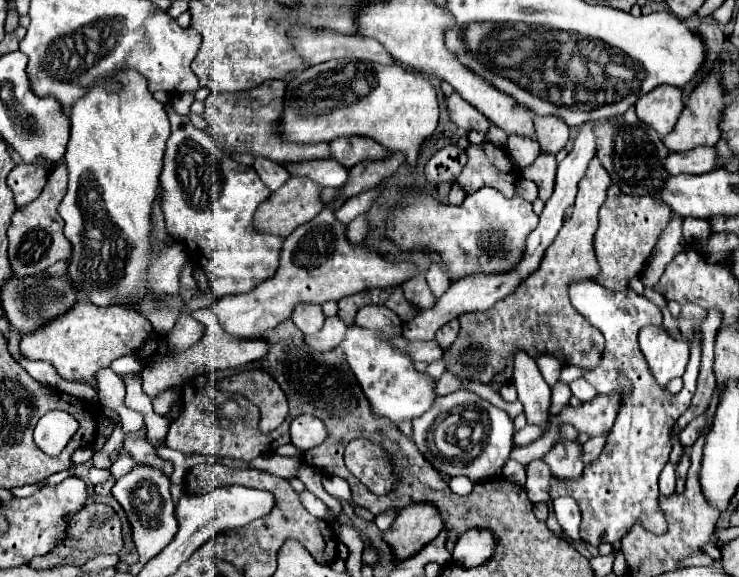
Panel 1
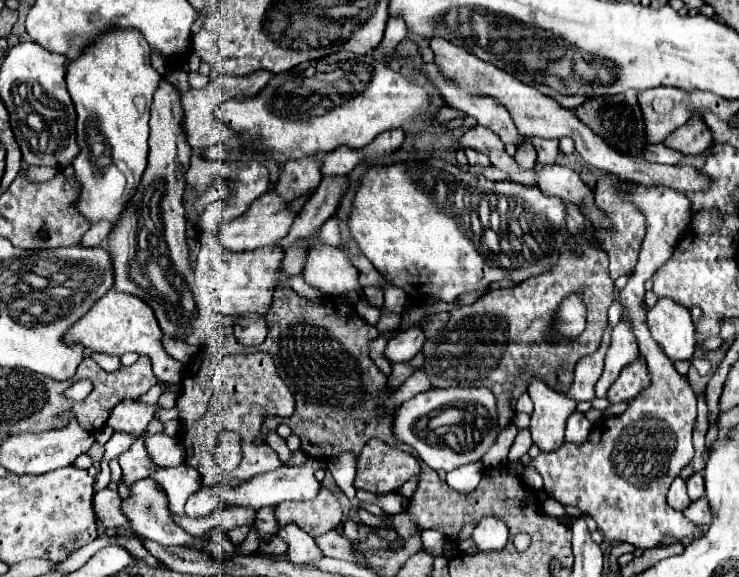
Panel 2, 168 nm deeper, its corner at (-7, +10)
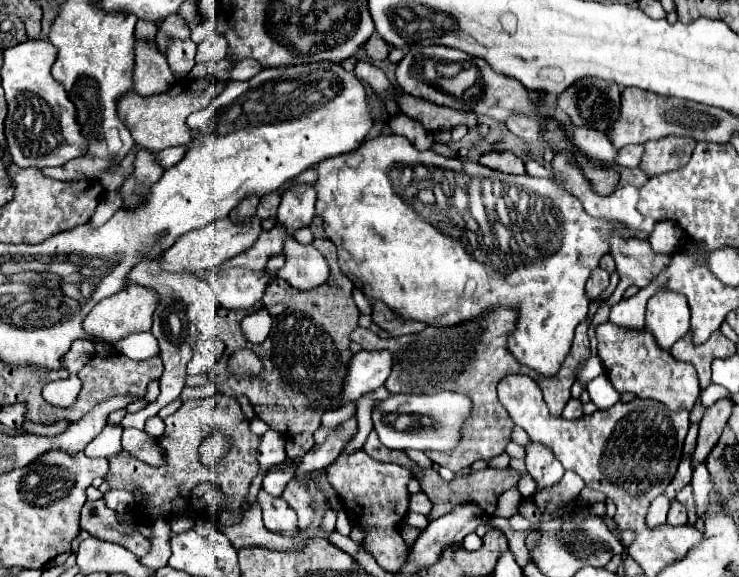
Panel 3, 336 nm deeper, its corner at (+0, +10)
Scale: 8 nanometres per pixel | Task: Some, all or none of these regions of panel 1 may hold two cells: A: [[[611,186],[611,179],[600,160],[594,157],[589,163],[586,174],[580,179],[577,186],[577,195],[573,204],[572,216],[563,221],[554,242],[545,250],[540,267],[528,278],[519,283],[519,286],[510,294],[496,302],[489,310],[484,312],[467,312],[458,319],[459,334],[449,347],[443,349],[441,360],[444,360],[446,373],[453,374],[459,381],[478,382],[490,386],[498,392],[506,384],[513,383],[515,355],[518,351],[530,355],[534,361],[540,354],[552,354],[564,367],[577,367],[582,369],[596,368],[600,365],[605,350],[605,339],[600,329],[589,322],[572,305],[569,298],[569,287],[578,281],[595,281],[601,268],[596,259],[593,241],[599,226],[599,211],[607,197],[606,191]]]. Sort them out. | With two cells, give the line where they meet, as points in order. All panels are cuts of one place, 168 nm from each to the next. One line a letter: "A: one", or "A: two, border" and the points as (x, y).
A: one

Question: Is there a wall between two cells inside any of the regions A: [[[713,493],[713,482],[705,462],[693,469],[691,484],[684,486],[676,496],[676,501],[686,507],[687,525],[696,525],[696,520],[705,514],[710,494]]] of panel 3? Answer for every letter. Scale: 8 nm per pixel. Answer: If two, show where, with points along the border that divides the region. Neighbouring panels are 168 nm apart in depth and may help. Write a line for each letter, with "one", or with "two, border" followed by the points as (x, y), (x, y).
A: two, border (691, 484), (693, 501), (697, 518)

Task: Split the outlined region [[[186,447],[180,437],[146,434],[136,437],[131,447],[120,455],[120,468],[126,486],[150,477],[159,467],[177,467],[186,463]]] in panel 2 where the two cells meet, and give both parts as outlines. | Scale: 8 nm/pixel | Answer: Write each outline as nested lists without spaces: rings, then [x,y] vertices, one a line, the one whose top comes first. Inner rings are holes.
[[[166,434],[144,435],[144,447],[148,457],[161,468],[177,467],[188,461],[186,447],[180,437],[170,438]]]
[[[144,436],[136,437],[131,447],[120,455],[120,468],[126,486],[150,477],[159,467],[148,457],[147,448],[144,447]]]

